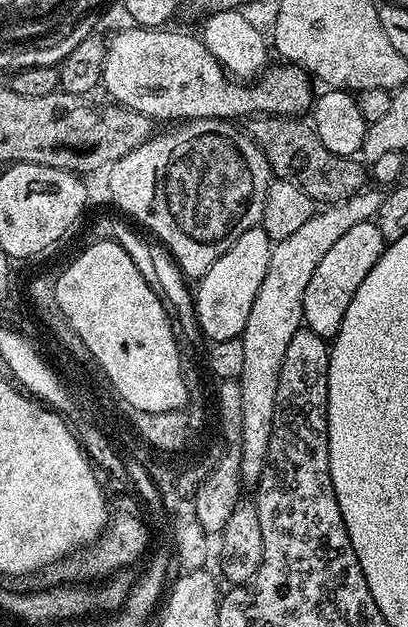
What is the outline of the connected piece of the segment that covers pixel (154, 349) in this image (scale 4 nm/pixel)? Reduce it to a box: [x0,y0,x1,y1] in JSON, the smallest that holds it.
[58,239,185,409]

